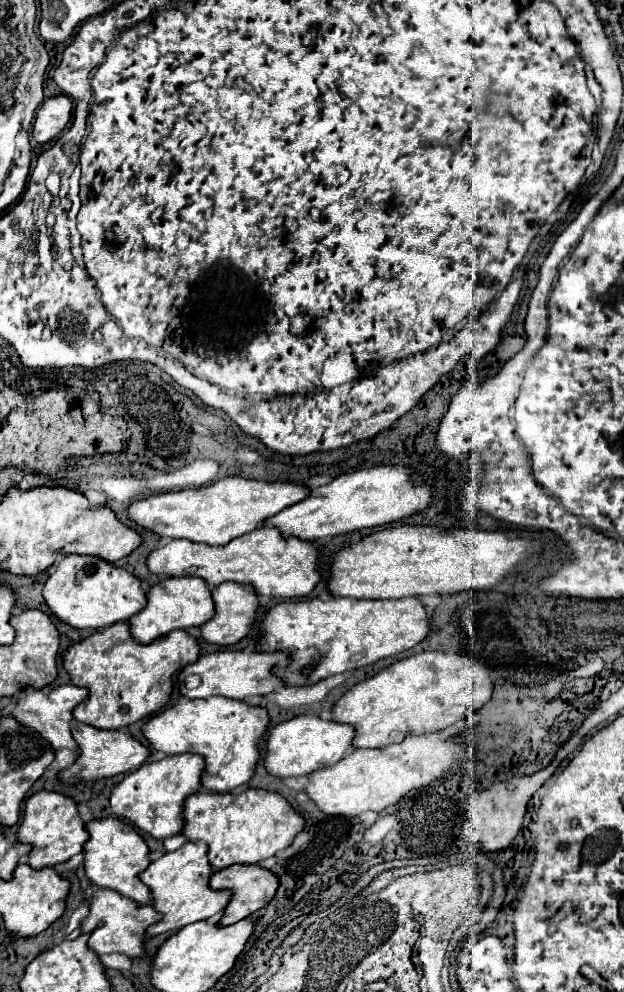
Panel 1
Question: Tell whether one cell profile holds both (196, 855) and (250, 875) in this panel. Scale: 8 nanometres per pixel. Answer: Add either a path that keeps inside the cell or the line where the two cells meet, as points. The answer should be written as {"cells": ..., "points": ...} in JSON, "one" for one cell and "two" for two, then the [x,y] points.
{"cells":"two","points":[[214,870],[213,876],[210,878],[210,888],[214,890],[229,890],[232,893],[232,899],[224,912]]}

